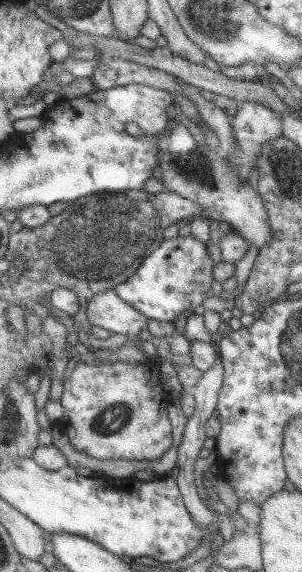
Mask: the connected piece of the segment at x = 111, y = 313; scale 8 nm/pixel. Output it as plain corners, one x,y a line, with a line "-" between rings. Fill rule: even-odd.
115,289
97,294
90,302
88,316
91,324
110,334
134,339
146,327
147,318
115,293

